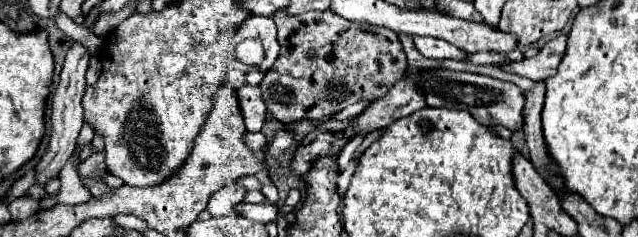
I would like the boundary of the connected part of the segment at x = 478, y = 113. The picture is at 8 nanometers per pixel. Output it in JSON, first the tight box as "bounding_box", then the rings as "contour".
{"bounding_box":[423,69,525,131],"contour":[[[441,69],[441,73],[429,73],[423,77],[423,91],[429,107],[447,107],[447,109],[463,109],[469,111],[481,125],[503,125],[511,131],[523,129],[523,109],[525,109],[525,93],[509,81],[493,79],[477,73],[457,73],[449,69]]]}

